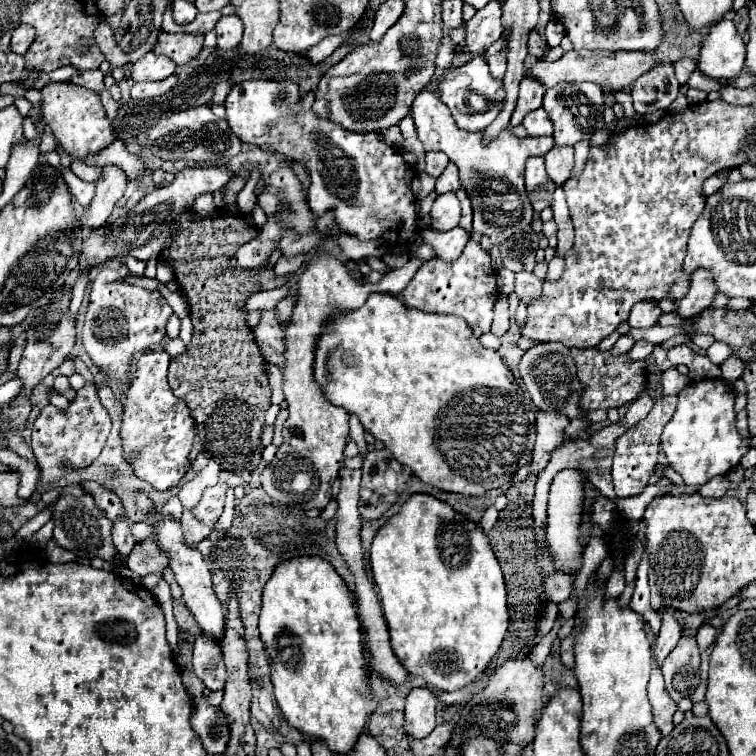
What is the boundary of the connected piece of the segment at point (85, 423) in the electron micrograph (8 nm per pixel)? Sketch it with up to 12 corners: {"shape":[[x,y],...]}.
{"shape":[[100,384],[66,410],[48,404],[32,426],[44,482],[64,462],[90,466],[110,434]]}

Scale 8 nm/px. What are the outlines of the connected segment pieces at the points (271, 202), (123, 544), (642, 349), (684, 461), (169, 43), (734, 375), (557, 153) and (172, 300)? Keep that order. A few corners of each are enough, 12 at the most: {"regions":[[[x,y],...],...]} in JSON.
{"regions":[[[272,192],[258,196],[262,210],[274,214],[278,210],[276,196]],[[124,516],[114,520],[112,540],[120,554],[130,554],[134,538]],[[640,340],[628,350],[628,360],[646,360],[654,344]],[[688,384],[662,432],[686,486],[728,474],[748,452],[734,390]],[[160,30],[154,54],[186,64],[202,48],[202,34]],[[738,356],[720,364],[722,376],[738,380],[744,368]],[[558,146],[546,154],[554,184],[570,178],[574,148]],[[162,285],[159,292],[173,312],[183,319],[189,316],[184,294],[172,293]]]}

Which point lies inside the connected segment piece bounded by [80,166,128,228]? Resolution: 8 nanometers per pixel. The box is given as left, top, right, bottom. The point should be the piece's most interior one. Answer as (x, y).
(111, 185)

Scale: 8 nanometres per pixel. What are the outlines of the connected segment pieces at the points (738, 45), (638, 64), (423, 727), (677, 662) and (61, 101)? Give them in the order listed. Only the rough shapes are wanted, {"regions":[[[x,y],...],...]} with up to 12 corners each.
{"regions":[[[726,18],[706,34],[698,68],[714,80],[744,70],[746,44]],[[572,50],[540,58],[526,78],[544,88],[596,82],[620,90],[654,66],[648,52]],[[428,688],[406,698],[404,732],[428,736],[436,726],[436,698]],[[680,638],[662,664],[674,702],[700,684],[696,640]],[[72,82],[40,88],[42,116],[70,156],[114,142],[100,96]]]}

